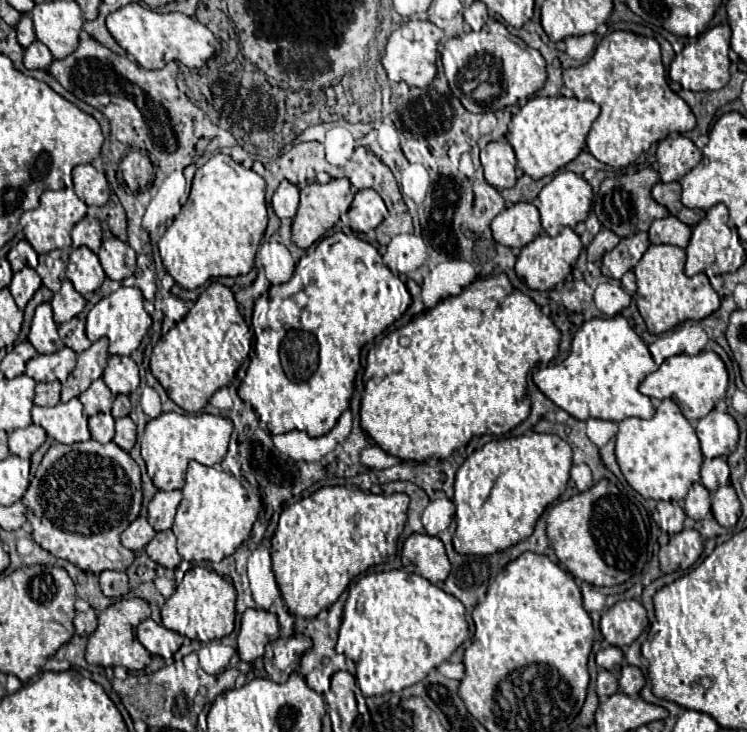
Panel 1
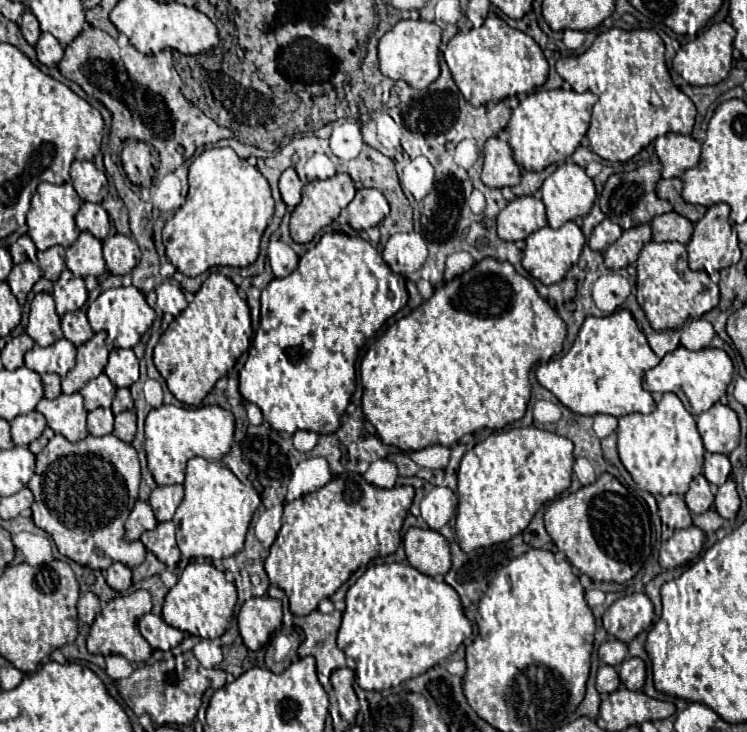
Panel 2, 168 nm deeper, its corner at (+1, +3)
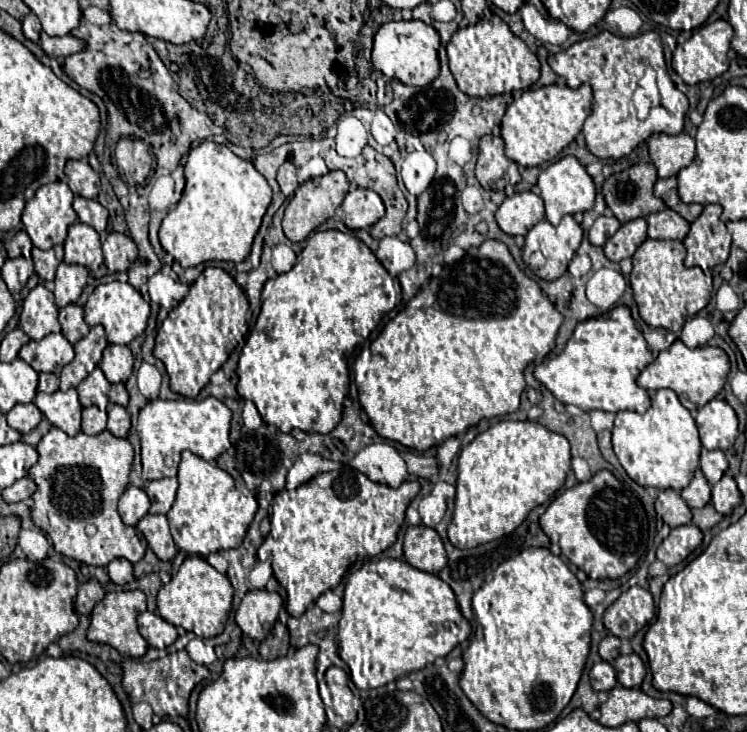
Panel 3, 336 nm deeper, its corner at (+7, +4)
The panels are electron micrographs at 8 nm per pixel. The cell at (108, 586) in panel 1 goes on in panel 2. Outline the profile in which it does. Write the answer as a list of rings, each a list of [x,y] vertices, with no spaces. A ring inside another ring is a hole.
[[[113,563],[107,569],[107,585],[115,591],[127,591],[131,587],[131,569],[123,563]]]

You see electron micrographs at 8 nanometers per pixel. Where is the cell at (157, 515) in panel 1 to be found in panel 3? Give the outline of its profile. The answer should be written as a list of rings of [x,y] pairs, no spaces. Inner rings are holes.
[[[163,478],[163,480],[149,482],[145,492],[151,500],[149,514],[167,514],[177,494],[177,478]]]

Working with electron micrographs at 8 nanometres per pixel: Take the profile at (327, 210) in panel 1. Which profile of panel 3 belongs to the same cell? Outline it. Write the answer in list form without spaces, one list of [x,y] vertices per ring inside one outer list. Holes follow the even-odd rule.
[[[335,170],[325,176],[303,182],[285,208],[285,216],[283,216],[285,236],[291,242],[303,242],[317,226],[321,226],[325,220],[333,218],[333,214],[335,214],[337,206],[341,206],[347,190],[349,190],[349,180],[347,180],[345,172],[341,172],[341,170]]]

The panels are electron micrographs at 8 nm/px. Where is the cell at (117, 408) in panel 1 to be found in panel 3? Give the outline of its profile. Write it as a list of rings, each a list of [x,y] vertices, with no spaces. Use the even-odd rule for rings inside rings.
[[[115,384],[115,386],[111,386],[111,390],[109,390],[109,402],[111,402],[111,404],[127,406],[127,400],[129,400],[129,396],[127,396],[127,390],[125,390],[125,384]]]

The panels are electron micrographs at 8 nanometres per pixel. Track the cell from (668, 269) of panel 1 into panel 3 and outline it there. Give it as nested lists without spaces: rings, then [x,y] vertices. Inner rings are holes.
[[[647,238],[637,252],[633,254],[633,270],[631,270],[631,288],[633,298],[639,306],[639,314],[645,324],[653,328],[667,328],[671,332],[679,332],[687,318],[695,316],[703,310],[713,292],[712,277],[703,274],[703,270],[685,268],[685,246],[677,240],[651,240]]]

